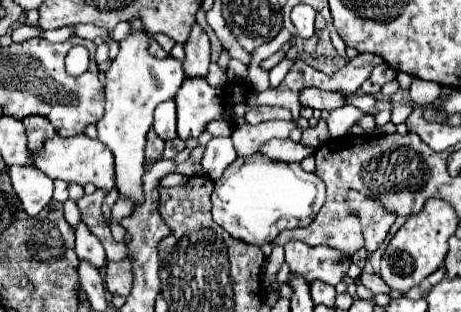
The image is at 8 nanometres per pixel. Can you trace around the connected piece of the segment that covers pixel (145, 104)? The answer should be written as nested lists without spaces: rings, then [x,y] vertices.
[[[133,21],[135,33],[119,43],[119,55],[113,59],[105,73],[105,115],[97,123],[99,139],[115,155],[115,187],[123,199],[133,203],[133,209],[143,203],[143,173],[145,173],[145,137],[153,123],[153,111],[161,101],[169,101],[177,95],[183,83],[181,61],[171,55],[157,59],[147,53],[147,37],[143,35],[141,23]]]

